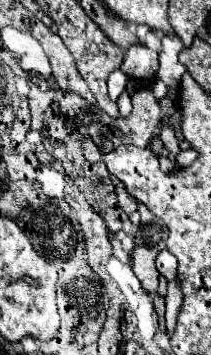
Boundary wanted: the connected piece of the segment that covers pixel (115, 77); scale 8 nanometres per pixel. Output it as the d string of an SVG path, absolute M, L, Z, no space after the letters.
M120 70L113 71L108 78L107 86L110 98L117 101L119 95L125 90L129 78Z

